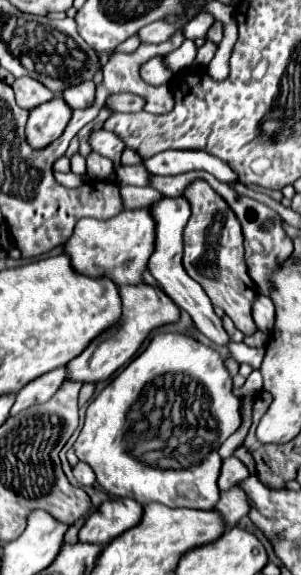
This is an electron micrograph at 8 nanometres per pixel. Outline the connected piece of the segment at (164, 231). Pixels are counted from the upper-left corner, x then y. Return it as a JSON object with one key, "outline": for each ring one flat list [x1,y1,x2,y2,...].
{"outline":[[162,197,158,203,152,203,150,207,150,215,154,217,156,223,156,249,148,261,148,271,152,273,152,277,158,281,160,289,184,311,188,311,188,315,192,317,194,325,198,327,200,333,204,333,210,341,218,343,218,345,226,345,230,339,226,335,226,331,222,329,220,317,214,313,214,307,208,299,208,295,204,293,204,289,186,273,186,269,182,267,182,231,188,223,190,217,190,205,184,197]]}

